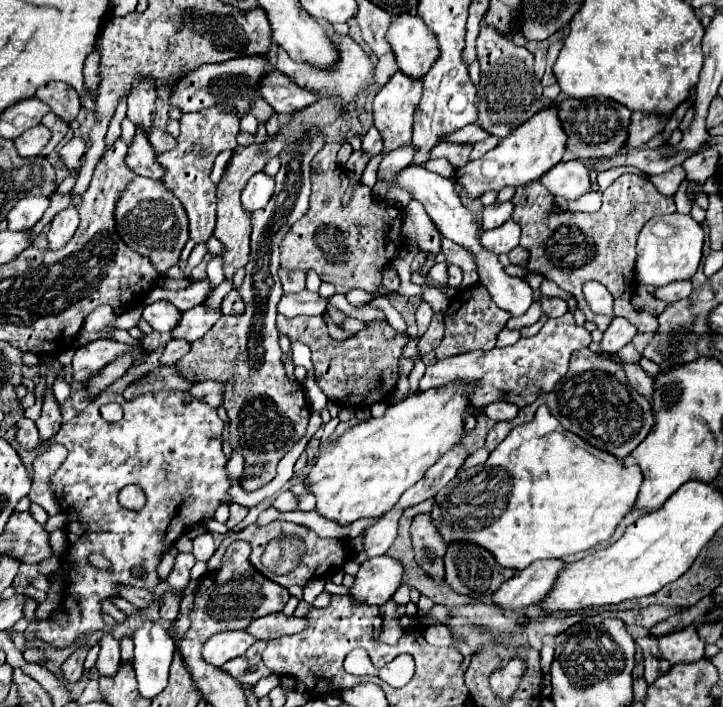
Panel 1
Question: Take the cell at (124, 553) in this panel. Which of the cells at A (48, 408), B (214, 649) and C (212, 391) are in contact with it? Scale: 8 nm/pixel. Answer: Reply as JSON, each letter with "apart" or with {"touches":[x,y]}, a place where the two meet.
{"A":{"touches":[56,433]},"B":"apart","C":{"touches":[200,400]}}

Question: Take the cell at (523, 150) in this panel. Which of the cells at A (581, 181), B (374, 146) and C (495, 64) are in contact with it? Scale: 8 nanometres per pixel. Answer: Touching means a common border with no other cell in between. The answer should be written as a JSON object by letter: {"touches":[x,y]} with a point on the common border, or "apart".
{"A":{"touches":[549,169]},"B":"apart","C":{"touches":[523,122]}}

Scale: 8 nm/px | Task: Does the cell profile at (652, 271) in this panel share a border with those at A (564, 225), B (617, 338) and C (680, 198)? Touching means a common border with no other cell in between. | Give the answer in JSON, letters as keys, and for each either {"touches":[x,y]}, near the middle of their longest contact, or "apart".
{"A":{"touches":[636,241]},"B":"apart","C":{"touches":[682,213]}}

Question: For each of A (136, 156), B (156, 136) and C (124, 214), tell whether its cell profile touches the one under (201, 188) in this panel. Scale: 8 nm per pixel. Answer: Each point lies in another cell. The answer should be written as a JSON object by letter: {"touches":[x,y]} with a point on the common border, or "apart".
{"A":{"touches":[162,164]},"B":{"touches":[169,149]},"C":{"touches":[180,202]}}

